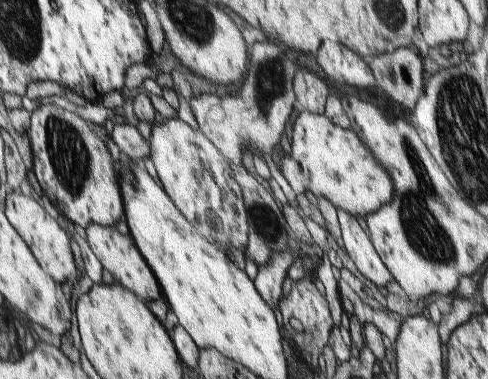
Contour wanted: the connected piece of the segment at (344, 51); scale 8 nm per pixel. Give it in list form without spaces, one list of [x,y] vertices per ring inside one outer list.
[[[325,42],[325,50],[316,56],[325,76],[337,84],[346,84],[359,89],[376,86],[375,77],[365,59],[354,50],[337,42]]]

